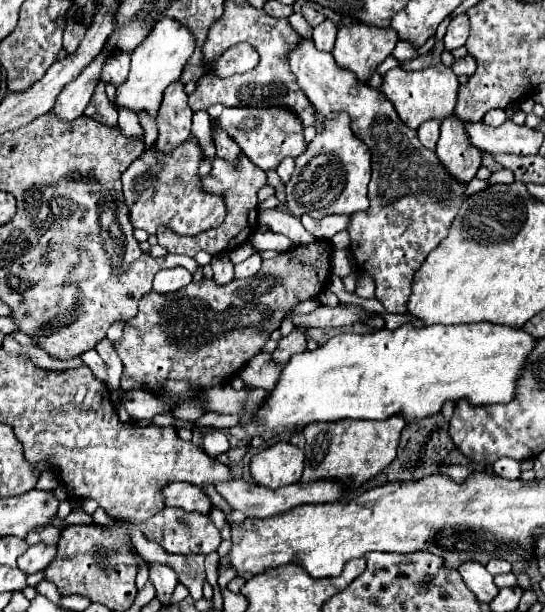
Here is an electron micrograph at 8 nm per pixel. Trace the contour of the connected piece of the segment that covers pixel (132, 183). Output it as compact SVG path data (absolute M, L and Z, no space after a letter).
M196 137L178 145L170 155L158 153L158 147L146 149L122 175L124 199L130 209L132 227L144 229L150 235L156 233L158 225L172 227L178 235L198 235L206 229L218 227L226 215L222 197L204 193L200 189L198 165L202 161L202 151Z

